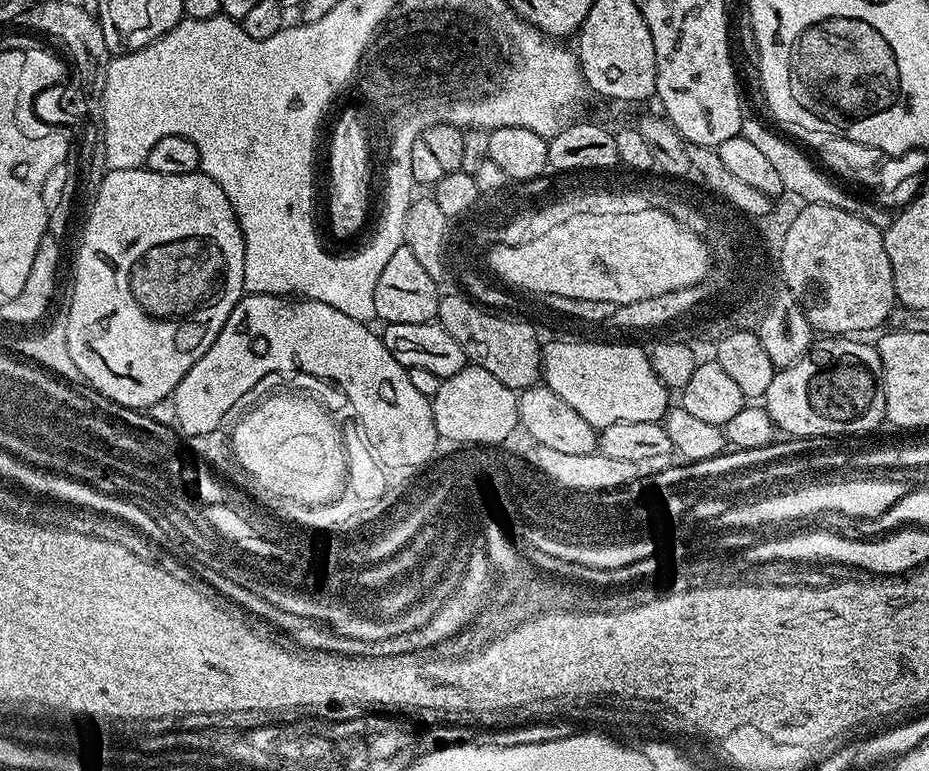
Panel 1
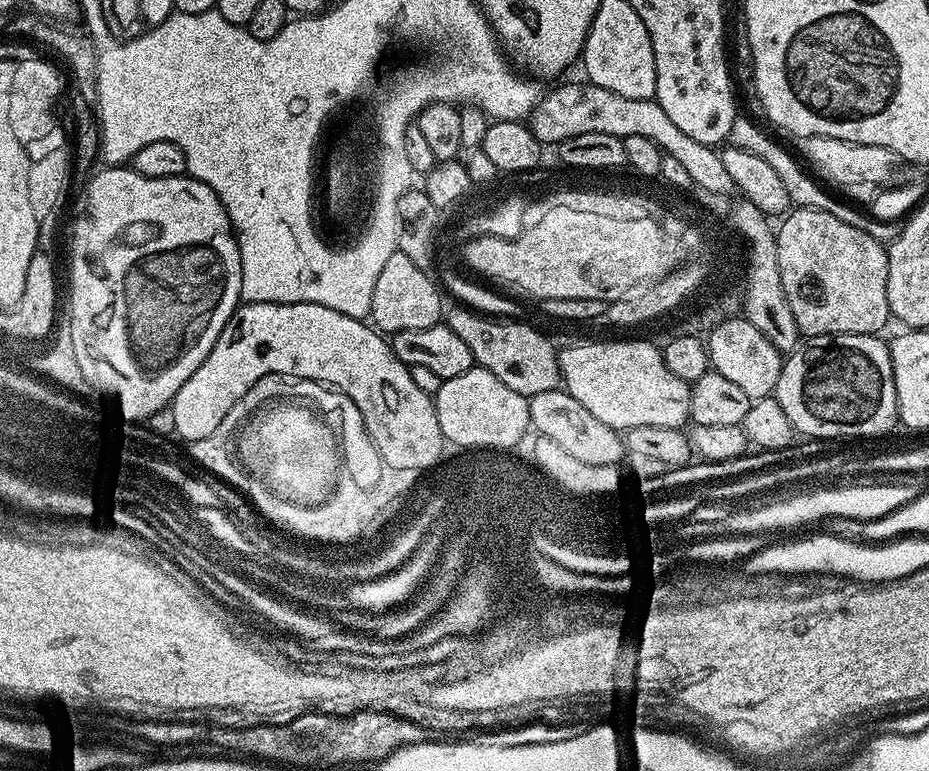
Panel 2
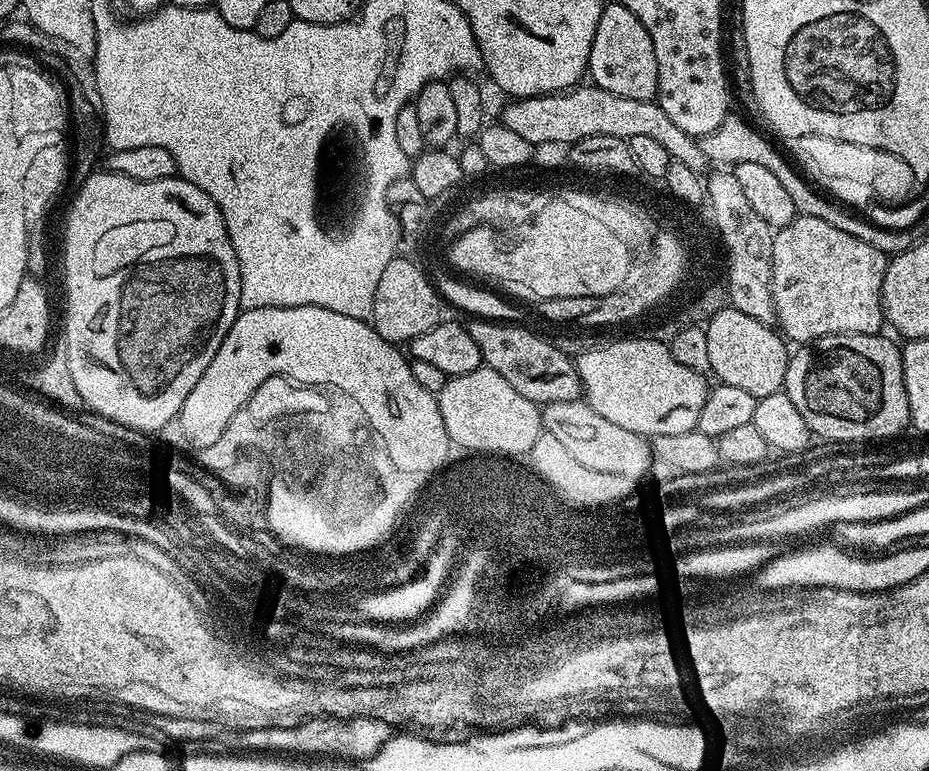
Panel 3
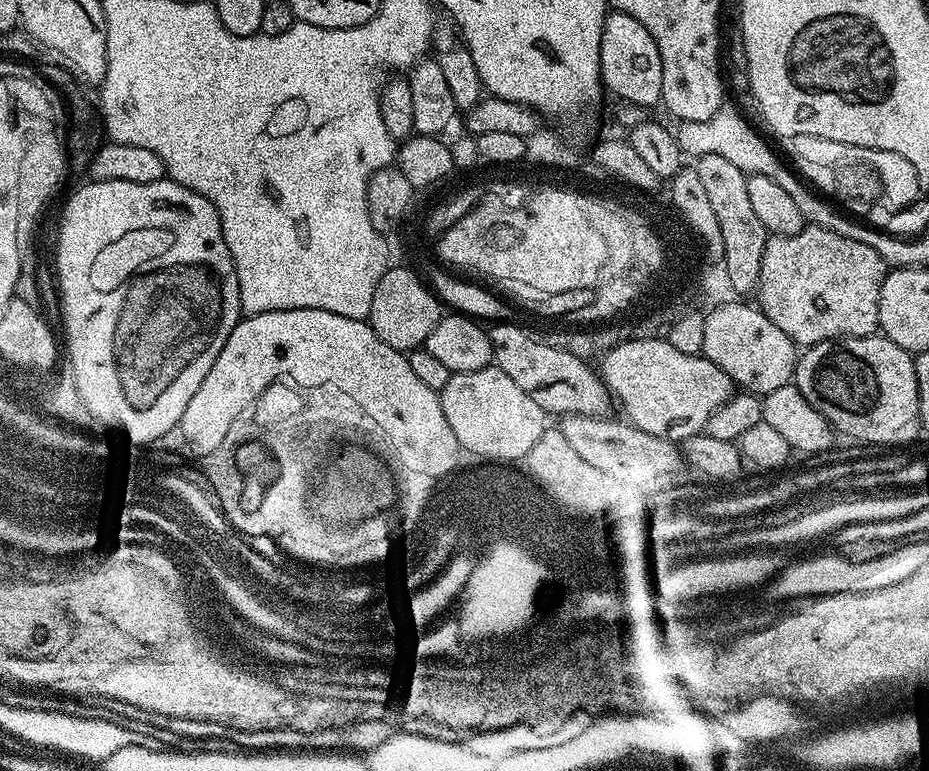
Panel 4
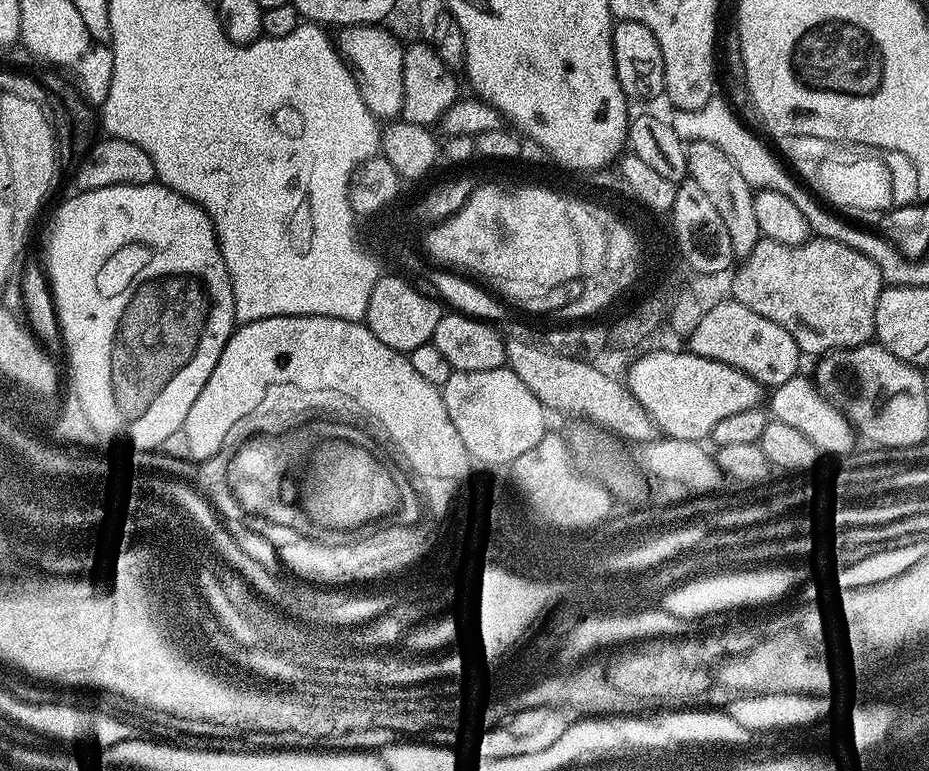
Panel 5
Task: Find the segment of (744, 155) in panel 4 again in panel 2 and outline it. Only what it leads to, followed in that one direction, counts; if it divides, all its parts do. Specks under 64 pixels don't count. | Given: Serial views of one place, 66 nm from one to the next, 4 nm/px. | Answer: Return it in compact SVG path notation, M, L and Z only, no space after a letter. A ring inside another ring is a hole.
M737 115L734 126L728 135L731 147L750 150L750 154L758 154L758 158L762 158L766 161L766 163L768 163L768 165L771 166L771 168L782 178L782 182L786 186L786 194L790 194L793 205L802 208L821 208L822 210L826 210L830 214L834 214L834 218L839 218L842 222L850 222L850 226L858 226L858 230L866 230L866 234L870 234L870 238L874 238L875 240L881 242L891 242L895 240L898 231L895 223L887 220L877 220L875 215L872 214L868 214L868 217L866 217L865 220L860 216L856 216L858 208L855 203L849 202L847 199L833 194L827 187L817 183L807 171L804 173L803 170L800 169L801 161L797 159L787 147L784 149L782 145L775 144L775 142L772 141L771 138L768 137L756 124L759 123L757 123L755 119L749 118L747 115Z

